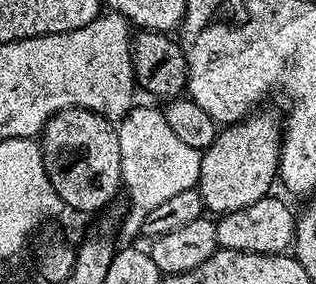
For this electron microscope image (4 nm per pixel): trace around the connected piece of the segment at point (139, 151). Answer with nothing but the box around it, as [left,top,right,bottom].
[117,107,202,244]

